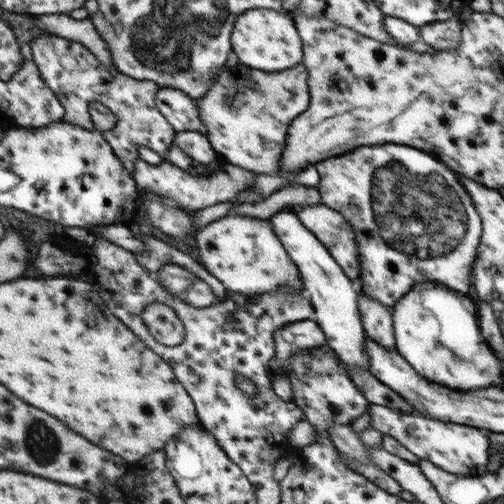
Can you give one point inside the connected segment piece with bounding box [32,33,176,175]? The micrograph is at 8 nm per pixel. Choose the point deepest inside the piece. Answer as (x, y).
(76, 76)

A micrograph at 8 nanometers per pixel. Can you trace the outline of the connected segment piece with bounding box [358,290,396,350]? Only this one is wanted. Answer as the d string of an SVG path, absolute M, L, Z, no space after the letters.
M363 290L358 301L367 336L388 350L395 350L394 313L391 307L380 304Z

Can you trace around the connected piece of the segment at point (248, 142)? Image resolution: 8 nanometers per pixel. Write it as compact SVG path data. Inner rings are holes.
M244 64L220 69L207 94L196 101L204 134L221 160L256 174L278 174L290 126L310 106L309 79L303 64L276 72L252 70Z

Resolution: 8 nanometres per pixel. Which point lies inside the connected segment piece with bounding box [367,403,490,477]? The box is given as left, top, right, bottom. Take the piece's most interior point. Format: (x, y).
(460, 449)

